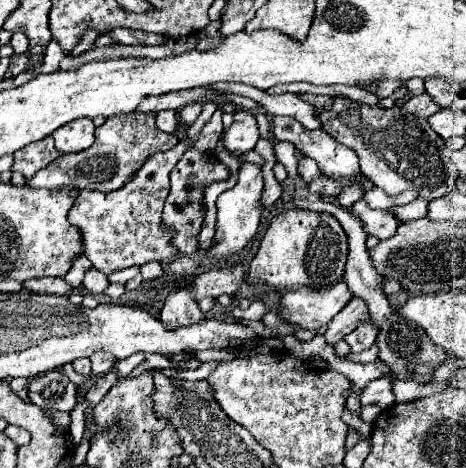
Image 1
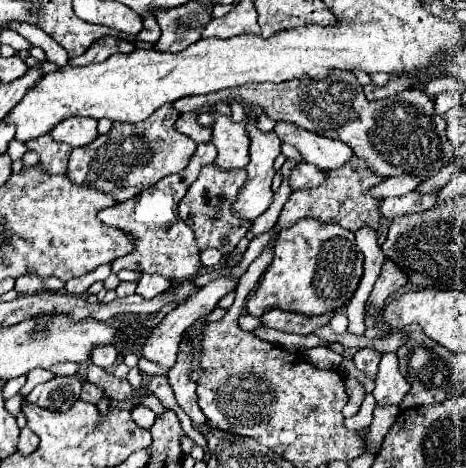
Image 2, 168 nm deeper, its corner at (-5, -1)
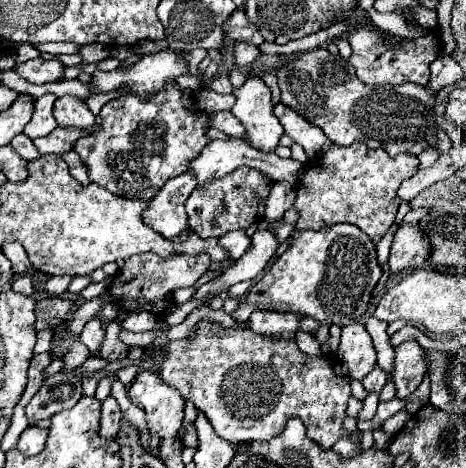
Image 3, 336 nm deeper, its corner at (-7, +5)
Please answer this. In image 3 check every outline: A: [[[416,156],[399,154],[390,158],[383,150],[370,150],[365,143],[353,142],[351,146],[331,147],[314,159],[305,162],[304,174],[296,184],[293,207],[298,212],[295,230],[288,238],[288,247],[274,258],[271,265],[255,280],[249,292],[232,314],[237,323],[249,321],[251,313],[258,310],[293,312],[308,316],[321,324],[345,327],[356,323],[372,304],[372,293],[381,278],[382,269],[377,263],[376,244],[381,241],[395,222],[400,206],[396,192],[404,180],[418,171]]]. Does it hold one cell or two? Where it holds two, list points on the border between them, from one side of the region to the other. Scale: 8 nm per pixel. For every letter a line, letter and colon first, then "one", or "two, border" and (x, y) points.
A: two, border (296, 228), (316, 229), (324, 223), (352, 223), (375, 244)

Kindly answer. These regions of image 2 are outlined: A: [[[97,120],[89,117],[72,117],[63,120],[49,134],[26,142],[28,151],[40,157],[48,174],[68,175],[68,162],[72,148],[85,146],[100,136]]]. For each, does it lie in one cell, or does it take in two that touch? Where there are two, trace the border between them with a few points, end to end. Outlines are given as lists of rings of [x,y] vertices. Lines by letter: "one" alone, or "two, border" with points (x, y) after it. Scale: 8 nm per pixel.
A: two, border (49, 134), (57, 141), (64, 141), (72, 147)

